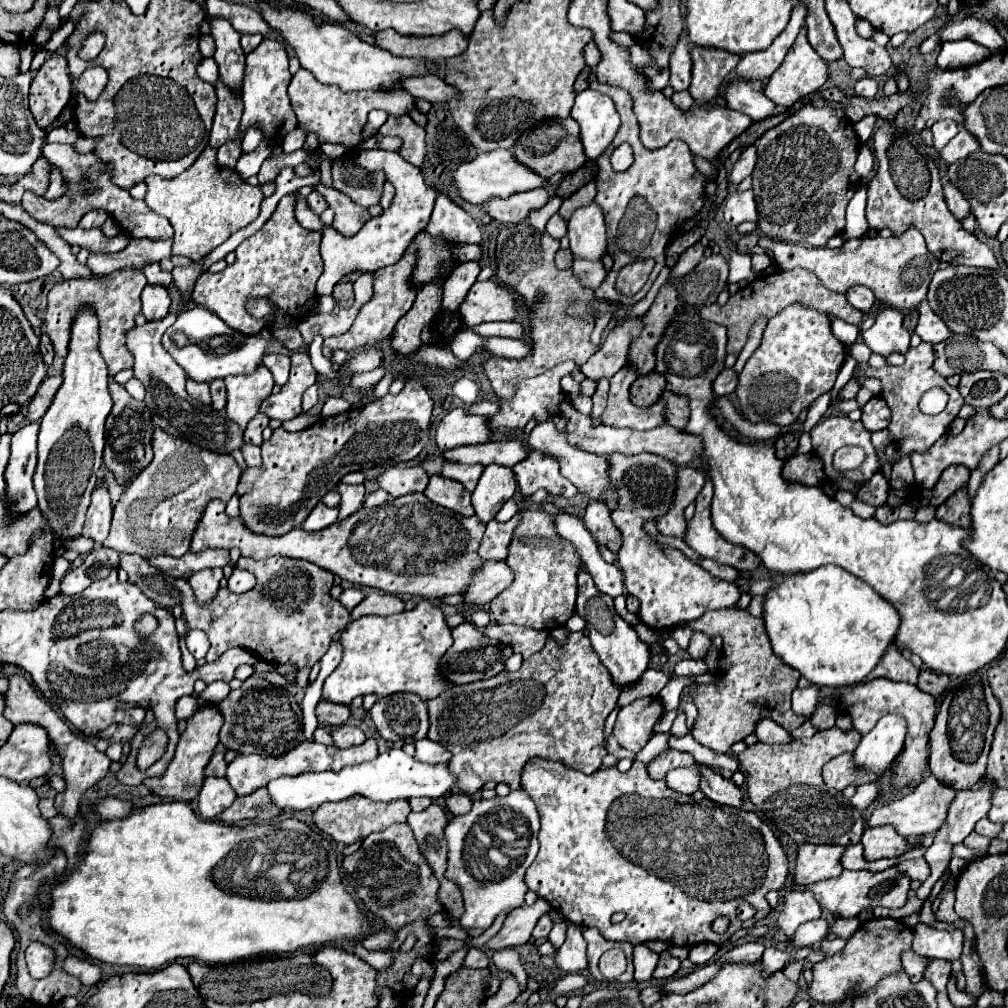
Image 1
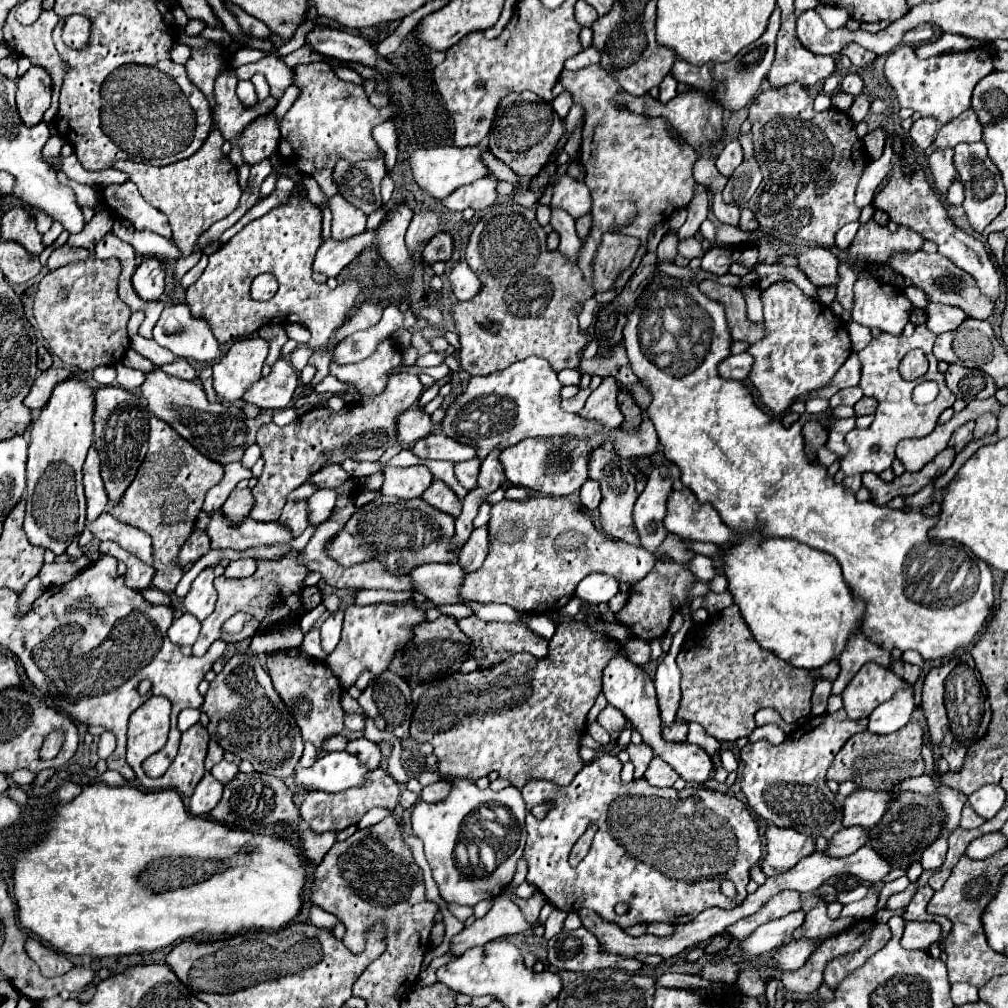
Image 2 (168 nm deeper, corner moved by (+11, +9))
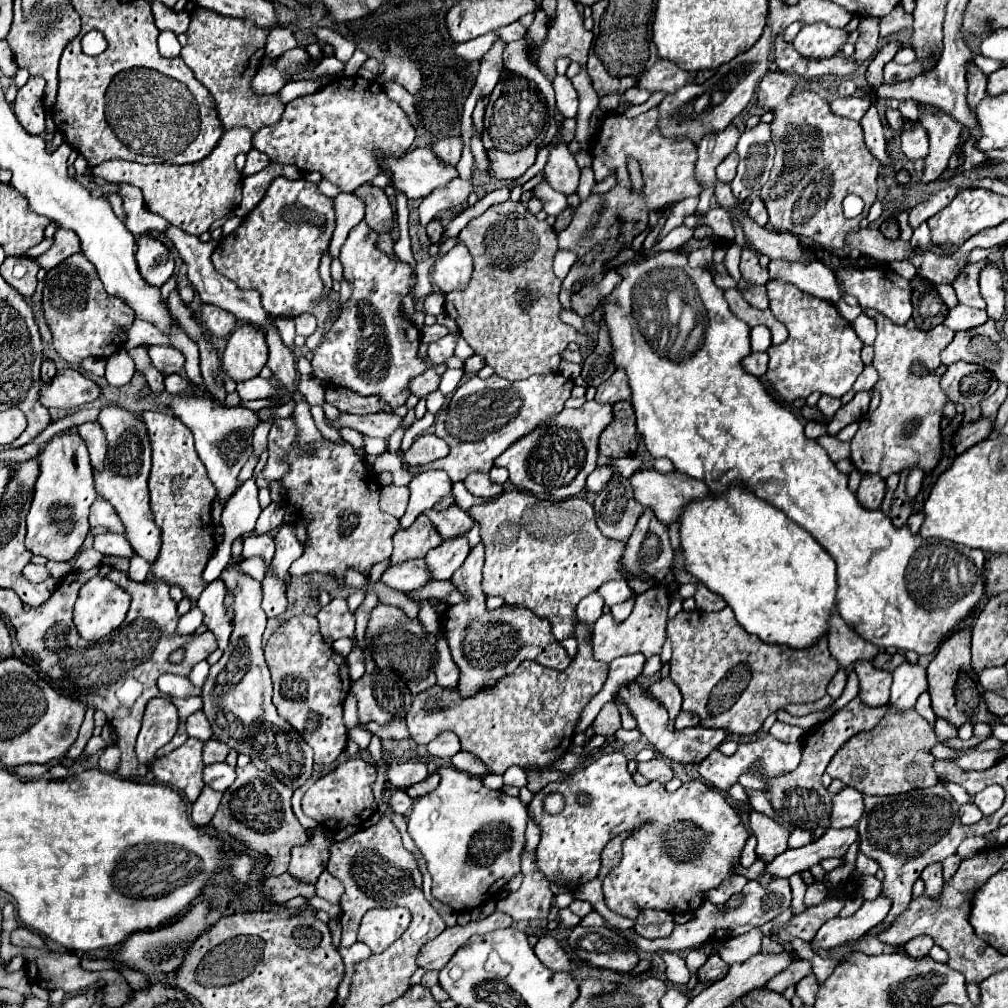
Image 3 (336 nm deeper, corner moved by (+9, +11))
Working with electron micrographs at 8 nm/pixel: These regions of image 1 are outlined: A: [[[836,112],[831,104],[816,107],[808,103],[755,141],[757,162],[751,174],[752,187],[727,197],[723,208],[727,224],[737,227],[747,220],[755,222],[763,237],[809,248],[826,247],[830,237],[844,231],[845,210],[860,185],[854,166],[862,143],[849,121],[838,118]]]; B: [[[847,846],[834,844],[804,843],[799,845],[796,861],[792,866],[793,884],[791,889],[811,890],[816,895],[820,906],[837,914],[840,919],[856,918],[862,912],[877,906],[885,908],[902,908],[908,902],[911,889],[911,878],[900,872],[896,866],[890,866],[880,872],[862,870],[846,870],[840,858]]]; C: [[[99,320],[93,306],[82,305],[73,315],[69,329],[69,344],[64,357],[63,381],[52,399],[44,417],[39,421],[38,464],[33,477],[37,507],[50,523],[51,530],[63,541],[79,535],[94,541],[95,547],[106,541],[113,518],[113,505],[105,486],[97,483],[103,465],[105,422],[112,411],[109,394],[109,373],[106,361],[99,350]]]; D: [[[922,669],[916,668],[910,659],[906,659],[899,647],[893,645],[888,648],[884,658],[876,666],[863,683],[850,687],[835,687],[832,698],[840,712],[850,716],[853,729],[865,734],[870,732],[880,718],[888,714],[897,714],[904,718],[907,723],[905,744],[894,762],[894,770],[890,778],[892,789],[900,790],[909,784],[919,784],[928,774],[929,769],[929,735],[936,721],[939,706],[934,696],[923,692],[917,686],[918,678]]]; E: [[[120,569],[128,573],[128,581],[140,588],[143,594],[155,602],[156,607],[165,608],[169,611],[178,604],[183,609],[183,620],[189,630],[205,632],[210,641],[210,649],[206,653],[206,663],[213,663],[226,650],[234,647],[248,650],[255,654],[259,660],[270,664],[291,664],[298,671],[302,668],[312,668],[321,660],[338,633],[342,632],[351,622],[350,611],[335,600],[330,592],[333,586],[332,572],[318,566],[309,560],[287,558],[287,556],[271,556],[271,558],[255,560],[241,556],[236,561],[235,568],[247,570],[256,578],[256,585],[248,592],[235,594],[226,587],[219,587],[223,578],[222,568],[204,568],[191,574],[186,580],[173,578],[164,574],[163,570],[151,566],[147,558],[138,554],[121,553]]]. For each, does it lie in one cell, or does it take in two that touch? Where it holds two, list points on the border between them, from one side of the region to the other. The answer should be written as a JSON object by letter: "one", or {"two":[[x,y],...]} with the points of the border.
{"A":{"two":[[752,189],[757,211],[757,222]]},"B":{"two":[[844,869],[837,876],[827,880],[802,886],[796,882],[793,883]]},"C":{"two":[[97,483],[90,494],[90,501],[84,517],[81,534]]},"D":{"two":[[863,683],[877,676],[916,685]]},"E":{"two":[[187,579],[195,598],[199,602],[208,601],[219,587]]}}

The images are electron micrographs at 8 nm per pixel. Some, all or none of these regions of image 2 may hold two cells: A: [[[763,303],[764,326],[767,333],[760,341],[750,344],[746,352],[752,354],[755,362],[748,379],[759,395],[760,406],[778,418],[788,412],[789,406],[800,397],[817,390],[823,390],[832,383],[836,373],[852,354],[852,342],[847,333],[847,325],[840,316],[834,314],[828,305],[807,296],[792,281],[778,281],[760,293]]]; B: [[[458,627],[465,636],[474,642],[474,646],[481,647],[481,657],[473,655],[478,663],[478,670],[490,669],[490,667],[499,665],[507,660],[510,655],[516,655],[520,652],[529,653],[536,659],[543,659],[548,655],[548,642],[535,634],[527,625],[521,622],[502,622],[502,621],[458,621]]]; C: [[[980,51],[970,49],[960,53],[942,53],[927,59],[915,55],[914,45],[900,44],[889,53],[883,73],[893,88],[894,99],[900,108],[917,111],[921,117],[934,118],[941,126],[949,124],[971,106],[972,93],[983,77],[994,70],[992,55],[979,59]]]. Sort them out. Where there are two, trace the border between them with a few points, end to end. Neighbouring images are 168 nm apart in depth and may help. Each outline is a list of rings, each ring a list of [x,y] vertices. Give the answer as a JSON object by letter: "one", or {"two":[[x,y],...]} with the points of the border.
{"A":"one","B":"one","C":"one"}

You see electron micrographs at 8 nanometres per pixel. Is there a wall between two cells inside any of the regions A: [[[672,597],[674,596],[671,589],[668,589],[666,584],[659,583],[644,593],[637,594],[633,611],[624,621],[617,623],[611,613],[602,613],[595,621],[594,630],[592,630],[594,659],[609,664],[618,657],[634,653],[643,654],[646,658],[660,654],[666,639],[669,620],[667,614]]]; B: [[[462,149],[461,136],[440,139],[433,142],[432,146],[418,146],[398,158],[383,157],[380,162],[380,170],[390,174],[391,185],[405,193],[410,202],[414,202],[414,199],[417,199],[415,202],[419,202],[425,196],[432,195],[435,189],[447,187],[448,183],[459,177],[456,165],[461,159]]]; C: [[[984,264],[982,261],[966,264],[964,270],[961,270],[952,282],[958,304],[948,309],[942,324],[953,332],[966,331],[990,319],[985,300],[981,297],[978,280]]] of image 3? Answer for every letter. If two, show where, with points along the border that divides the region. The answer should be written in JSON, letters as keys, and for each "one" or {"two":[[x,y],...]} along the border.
{"A":"one","B":{"two":[[432,146],[432,150],[439,157],[455,165]]},"C":{"two":[[958,303],[961,302],[985,310]]}}

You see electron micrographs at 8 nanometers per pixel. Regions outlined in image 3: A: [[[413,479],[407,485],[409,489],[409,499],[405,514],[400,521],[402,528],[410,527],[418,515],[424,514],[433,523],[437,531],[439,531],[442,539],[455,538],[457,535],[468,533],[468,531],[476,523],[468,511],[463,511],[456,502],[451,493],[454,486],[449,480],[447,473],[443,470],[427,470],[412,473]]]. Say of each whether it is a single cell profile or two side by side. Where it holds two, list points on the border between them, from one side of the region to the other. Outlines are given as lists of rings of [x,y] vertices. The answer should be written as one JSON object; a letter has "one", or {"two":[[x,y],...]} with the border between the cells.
{"A":{"two":[[454,503],[445,509],[427,509],[424,513]]}}

